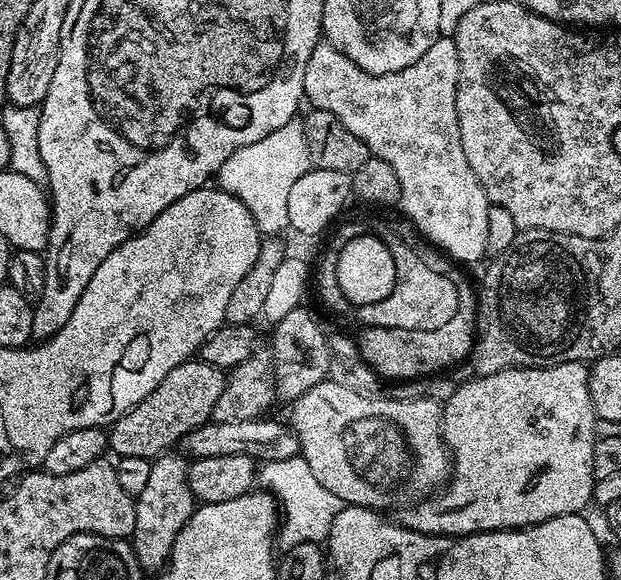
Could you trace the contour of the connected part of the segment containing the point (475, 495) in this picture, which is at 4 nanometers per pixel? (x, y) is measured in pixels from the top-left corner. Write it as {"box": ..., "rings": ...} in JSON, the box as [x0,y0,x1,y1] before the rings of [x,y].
{"box":[396,362,596,536],"rings":[[[565,362],[555,366],[511,366],[495,374],[474,376],[471,382],[458,386],[450,394],[450,399],[442,406],[442,438],[452,459],[452,477],[441,492],[435,492],[429,498],[399,509],[396,521],[400,526],[425,534],[445,534],[461,536],[464,534],[483,534],[493,530],[522,530],[525,526],[535,526],[541,522],[552,520],[556,516],[582,514],[585,506],[591,505],[594,497],[594,431],[596,419],[592,408],[592,396],[588,392],[590,371],[585,362]]]}

